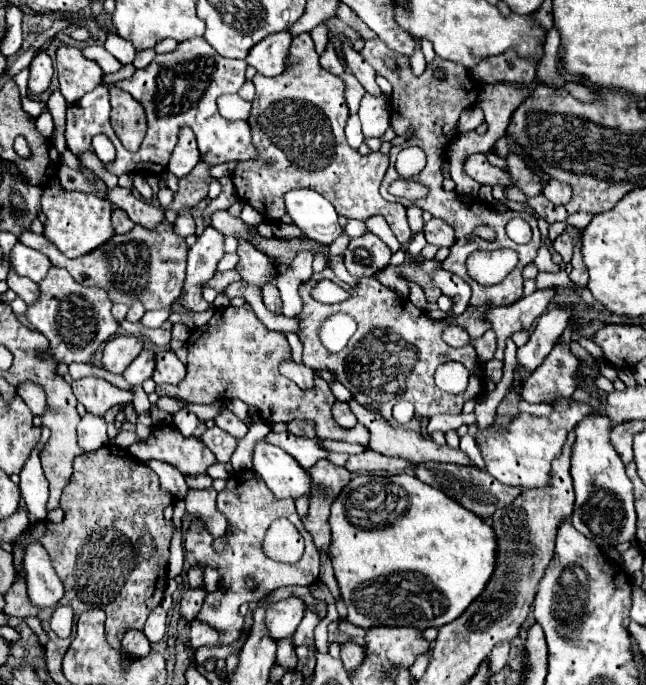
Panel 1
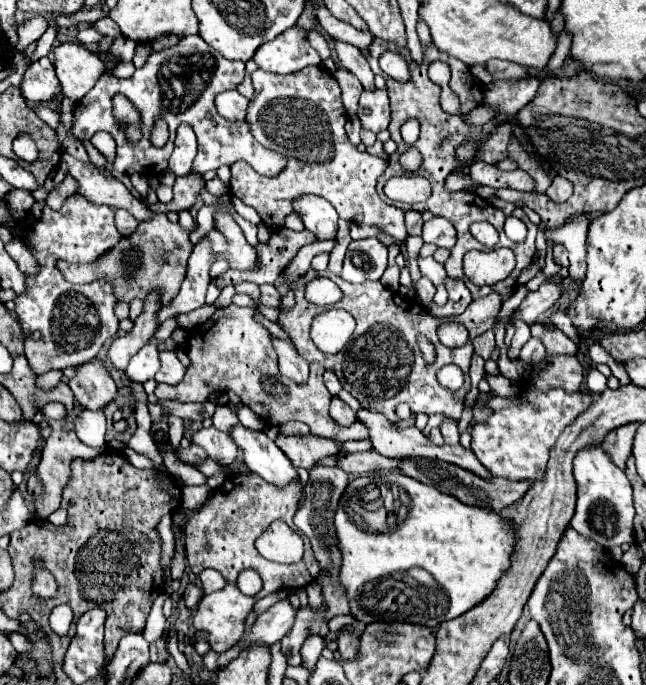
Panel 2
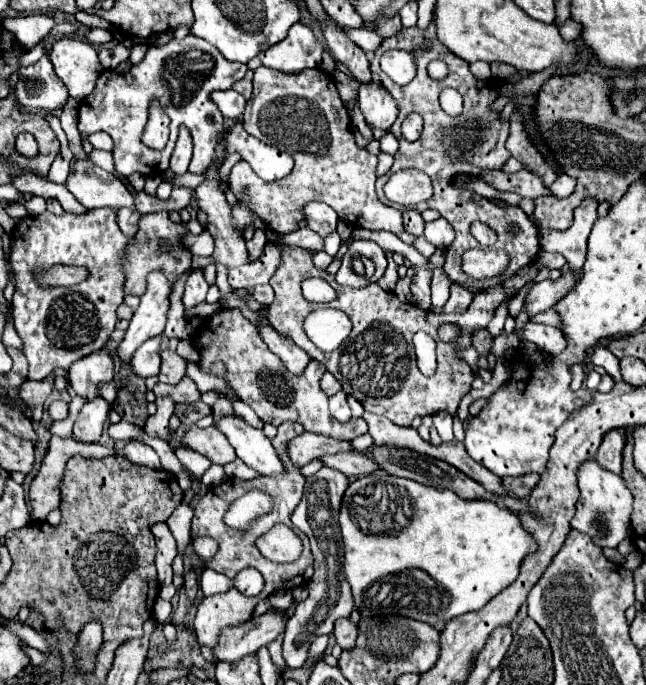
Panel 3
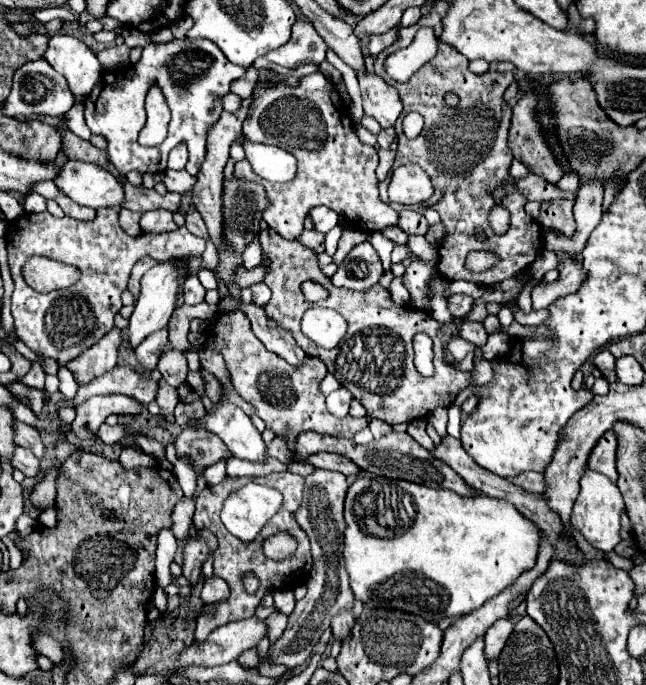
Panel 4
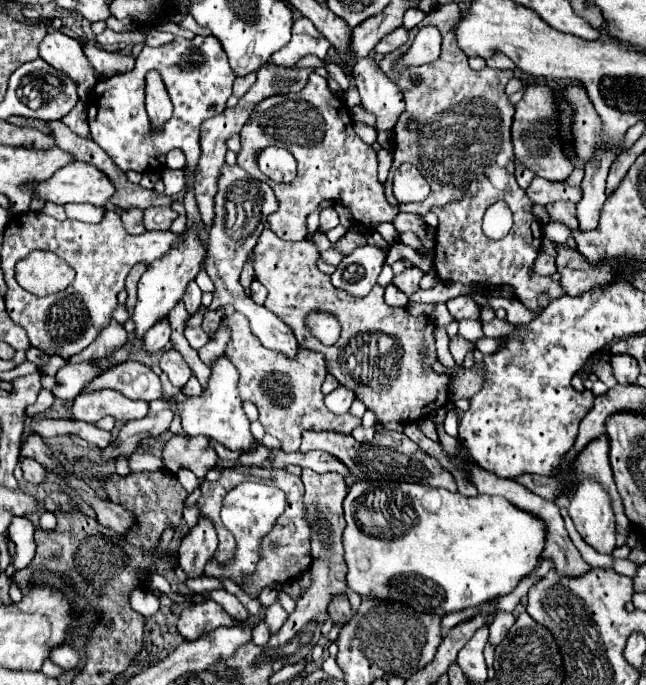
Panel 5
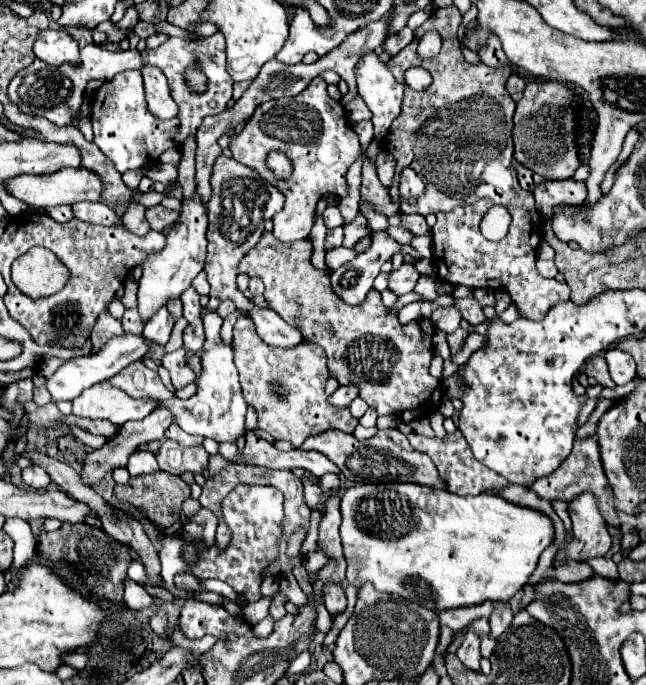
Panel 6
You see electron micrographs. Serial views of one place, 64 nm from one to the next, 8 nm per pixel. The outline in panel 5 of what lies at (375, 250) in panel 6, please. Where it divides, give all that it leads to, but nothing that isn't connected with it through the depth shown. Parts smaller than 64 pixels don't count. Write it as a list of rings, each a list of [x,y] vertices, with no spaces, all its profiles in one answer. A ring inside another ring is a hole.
[[[360,246],[352,254],[348,254],[342,264],[332,274],[334,288],[340,288],[356,298],[364,298],[384,266],[386,252],[378,246]]]

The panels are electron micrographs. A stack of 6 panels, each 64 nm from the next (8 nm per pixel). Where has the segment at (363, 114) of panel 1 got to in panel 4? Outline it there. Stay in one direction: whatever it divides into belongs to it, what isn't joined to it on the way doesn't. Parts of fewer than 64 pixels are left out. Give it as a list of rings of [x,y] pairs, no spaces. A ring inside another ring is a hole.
[[[356,72],[360,90],[362,90],[362,102],[364,102],[364,114],[374,116],[382,128],[394,126],[402,112],[402,100],[390,84],[386,84],[378,74],[374,72]]]

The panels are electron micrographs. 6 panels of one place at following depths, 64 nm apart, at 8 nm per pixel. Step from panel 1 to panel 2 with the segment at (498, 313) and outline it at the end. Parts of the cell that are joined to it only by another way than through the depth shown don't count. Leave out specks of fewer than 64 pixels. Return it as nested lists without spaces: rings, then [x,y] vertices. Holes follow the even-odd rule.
[[[542,282],[536,292],[528,292],[518,308],[518,316],[522,316],[528,324],[538,322],[560,298],[562,286],[558,282]]]

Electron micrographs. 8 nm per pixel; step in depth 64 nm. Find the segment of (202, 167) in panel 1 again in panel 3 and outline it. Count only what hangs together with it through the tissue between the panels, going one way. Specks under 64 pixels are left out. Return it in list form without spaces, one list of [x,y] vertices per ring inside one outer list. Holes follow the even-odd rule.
[[[172,188],[170,198],[164,200],[162,206],[164,206],[164,210],[168,210],[168,212],[170,212],[170,210],[182,210],[182,208],[188,206],[190,198],[192,198],[192,190],[190,190],[190,188]]]

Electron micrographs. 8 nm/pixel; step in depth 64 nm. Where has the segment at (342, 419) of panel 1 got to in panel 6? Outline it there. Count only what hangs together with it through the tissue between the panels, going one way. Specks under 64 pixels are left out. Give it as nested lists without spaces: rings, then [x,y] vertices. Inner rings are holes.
[[[348,384],[348,386],[340,386],[332,396],[330,396],[330,402],[338,408],[344,408],[344,406],[350,406],[350,402],[358,396],[358,388],[356,384]]]

